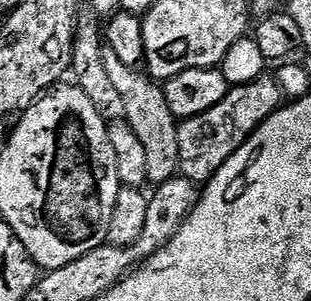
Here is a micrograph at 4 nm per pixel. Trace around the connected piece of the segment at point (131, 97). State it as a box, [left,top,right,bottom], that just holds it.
[103,48,179,186]

